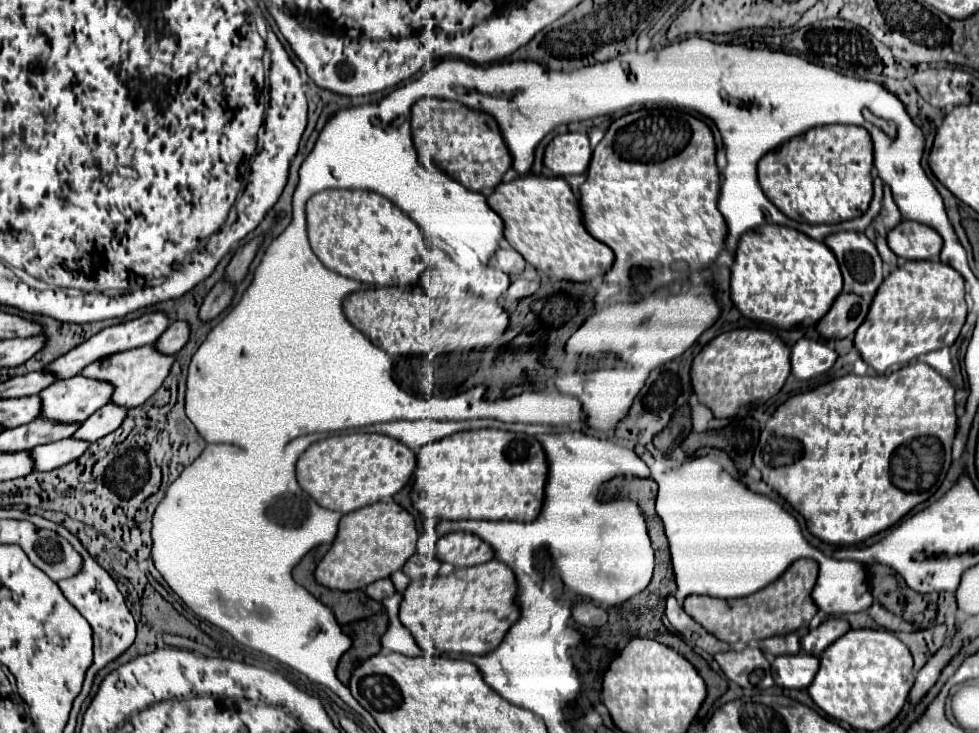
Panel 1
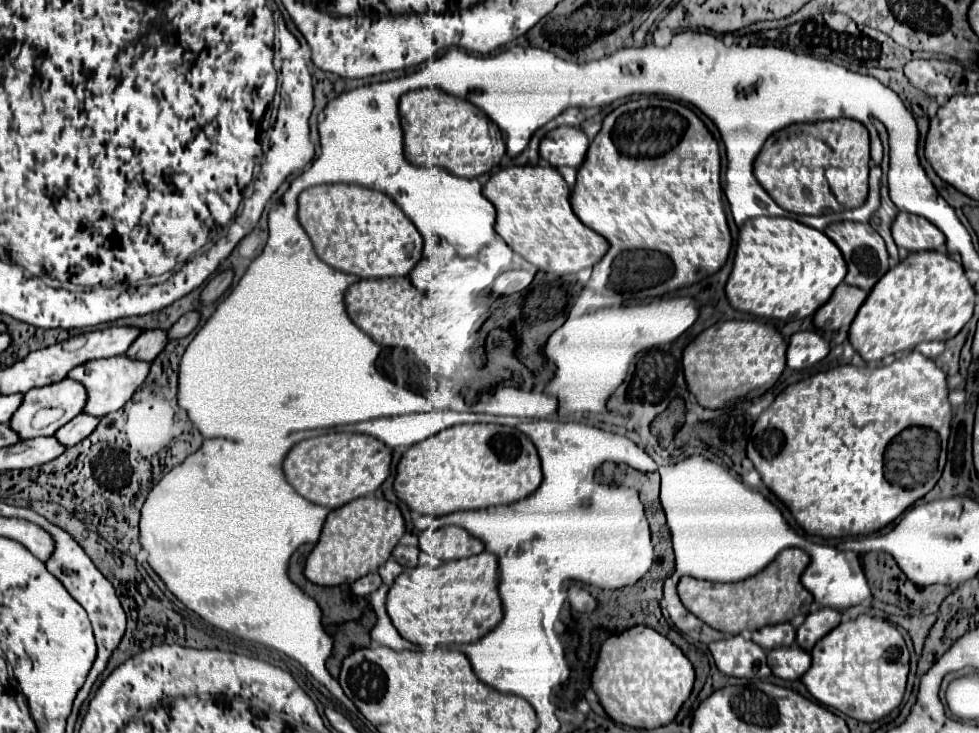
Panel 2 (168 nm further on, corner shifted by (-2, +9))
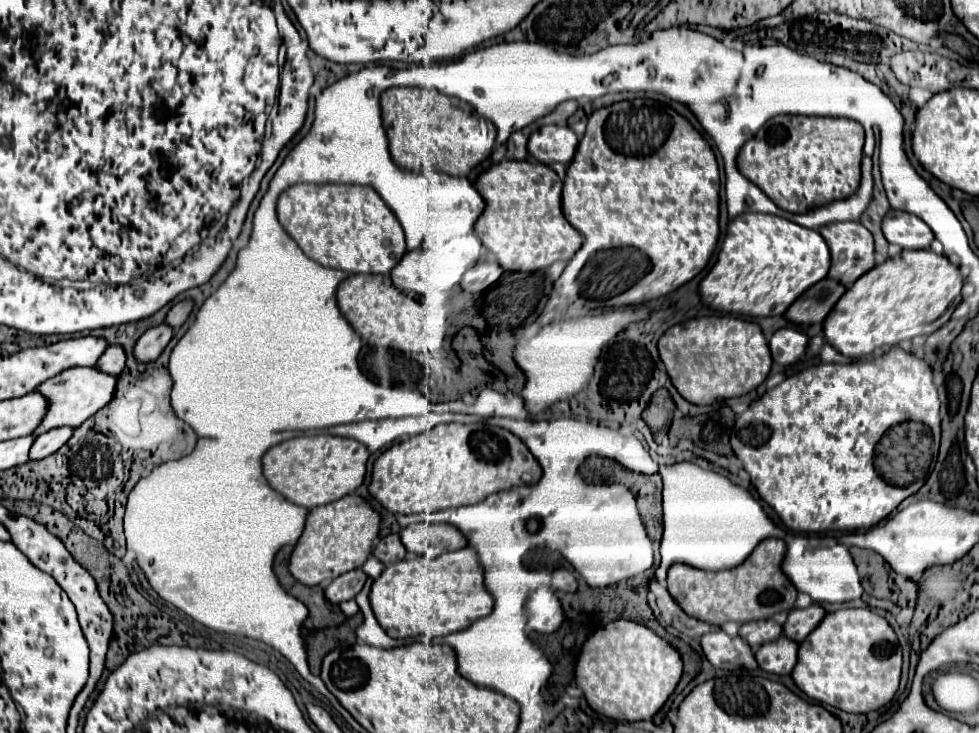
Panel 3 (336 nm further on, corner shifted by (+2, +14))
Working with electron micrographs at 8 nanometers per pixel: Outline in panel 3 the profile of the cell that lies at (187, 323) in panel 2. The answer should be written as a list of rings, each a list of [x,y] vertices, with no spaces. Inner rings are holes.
[[[165,323],[147,329],[135,343],[133,347],[133,357],[137,359],[137,363],[151,363],[155,361],[161,351],[165,349],[165,345],[169,343],[169,339],[173,337],[173,329],[167,327]]]

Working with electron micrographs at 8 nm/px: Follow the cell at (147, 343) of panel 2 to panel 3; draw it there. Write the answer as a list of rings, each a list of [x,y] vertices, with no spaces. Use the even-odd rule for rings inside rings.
[[[111,345],[103,351],[99,361],[95,363],[95,369],[107,375],[119,375],[125,365],[125,351],[119,345]]]

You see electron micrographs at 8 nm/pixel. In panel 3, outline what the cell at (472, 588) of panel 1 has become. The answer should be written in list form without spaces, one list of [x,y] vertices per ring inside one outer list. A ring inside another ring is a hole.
[[[469,547],[435,559],[417,557],[385,567],[371,585],[369,603],[379,625],[393,639],[443,637],[467,629],[473,621],[493,611],[493,597],[483,585],[483,569],[477,553]]]

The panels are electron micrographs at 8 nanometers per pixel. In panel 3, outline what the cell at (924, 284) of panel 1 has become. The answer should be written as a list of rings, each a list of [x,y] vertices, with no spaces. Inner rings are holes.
[[[901,251],[895,257],[889,257],[881,265],[875,265],[867,273],[863,273],[855,285],[847,287],[841,299],[835,303],[827,319],[823,321],[823,335],[829,345],[833,345],[845,357],[869,355],[879,347],[893,347],[903,339],[913,339],[917,335],[929,335],[939,329],[941,315],[961,301],[963,277],[959,269],[947,261],[947,257],[937,255],[933,251]]]

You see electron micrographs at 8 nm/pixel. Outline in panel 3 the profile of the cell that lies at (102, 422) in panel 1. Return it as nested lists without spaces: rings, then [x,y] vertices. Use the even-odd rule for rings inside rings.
[[[51,429],[43,435],[39,435],[29,451],[29,461],[39,461],[49,457],[51,453],[55,453],[69,437],[71,437],[71,429]]]

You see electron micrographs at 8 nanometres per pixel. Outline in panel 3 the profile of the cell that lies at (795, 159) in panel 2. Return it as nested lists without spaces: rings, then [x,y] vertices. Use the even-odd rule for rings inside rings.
[[[775,115],[739,151],[739,171],[777,207],[805,213],[845,199],[859,187],[865,133],[853,119]]]

